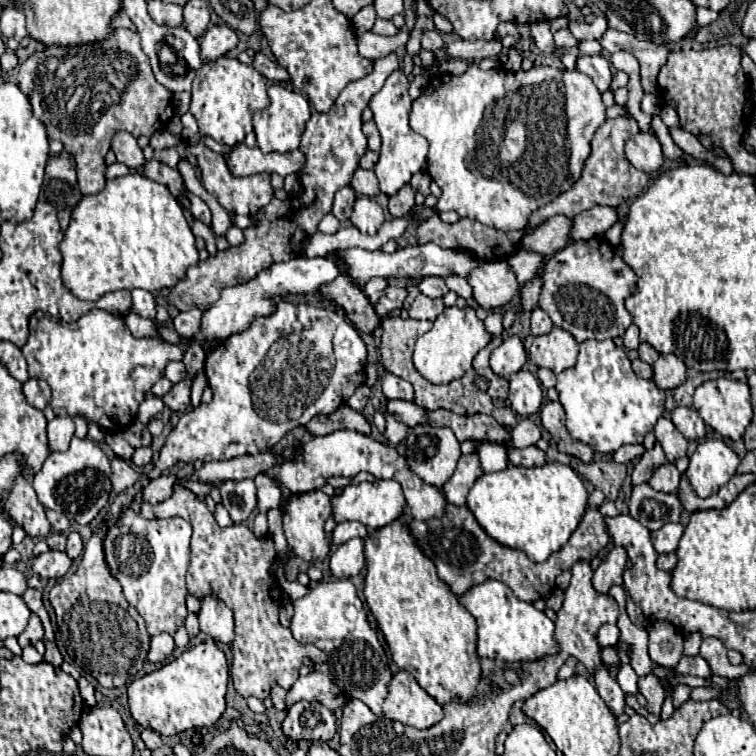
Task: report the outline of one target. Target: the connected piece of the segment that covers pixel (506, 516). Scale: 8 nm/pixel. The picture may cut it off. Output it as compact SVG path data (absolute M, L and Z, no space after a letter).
M547 462L537 468L509 466L477 478L467 496L467 507L497 542L523 550L531 560L545 562L575 532L587 508L587 488L567 464Z

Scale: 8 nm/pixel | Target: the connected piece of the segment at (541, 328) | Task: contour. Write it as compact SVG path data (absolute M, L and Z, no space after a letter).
M535 306L533 312L531 312L531 332L533 332L533 336L547 334L551 328L553 328L551 318L539 306Z

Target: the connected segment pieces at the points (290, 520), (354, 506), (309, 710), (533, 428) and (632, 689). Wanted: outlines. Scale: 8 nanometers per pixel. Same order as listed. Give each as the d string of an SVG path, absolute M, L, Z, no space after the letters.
M321 490L291 494L281 510L283 510L283 532L291 552L305 562L325 560L329 554L329 538L325 532L325 522L331 514L331 498Z
M397 480L361 482L357 486L345 486L341 496L333 496L333 516L337 522L357 520L357 522L363 522L369 530L377 530L399 520L405 508L407 508L407 502L403 498L403 488Z
M299 700L287 710L283 732L293 740L327 742L337 732L337 720L333 710L325 708L321 702Z
M523 418L517 422L515 428L511 428L507 446L509 448L527 448L527 446L533 446L539 438L541 438L541 430L537 428L537 424L529 418Z
M617 644L615 646L619 656L621 656L621 670L617 674L617 682L621 684L621 690L625 694L631 694L631 696L637 696L639 694L639 688L637 688L637 674L633 672L633 668L629 666L629 656L627 656L627 646L623 644Z

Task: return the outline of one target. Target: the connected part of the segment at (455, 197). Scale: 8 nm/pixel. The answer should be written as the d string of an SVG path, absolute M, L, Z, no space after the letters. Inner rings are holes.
M473 62L461 76L437 74L431 78L427 90L417 100L413 100L413 108L409 112L409 126L429 142L427 170L431 178L437 182L437 186L443 190L437 206L429 208L424 204L415 204L405 218L385 222L377 236L361 234L355 226L343 226L335 234L317 232L301 242L301 254L307 258L315 256L321 258L329 250L347 250L347 248L379 250L387 240L401 236L407 226L445 210L455 210L459 216L479 220L503 232L525 230L529 226L529 218L533 212L553 202L559 194L567 192L579 180L585 160L591 154L593 132L603 122L605 122L605 104L601 102L601 92L593 82L589 82L587 74L581 74L577 70L569 72L549 66L533 66L529 72L523 70L511 72L505 69L481 70L479 64ZM555 106L559 106L561 110L559 114L553 114Z

